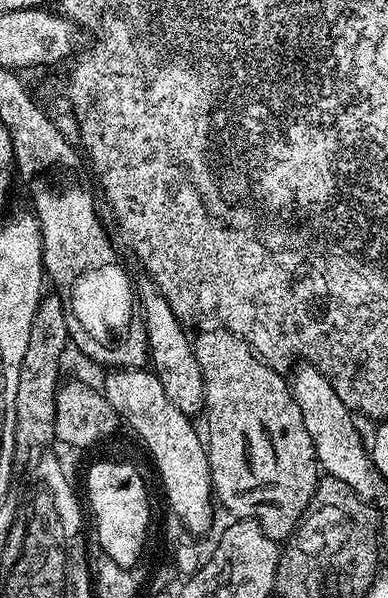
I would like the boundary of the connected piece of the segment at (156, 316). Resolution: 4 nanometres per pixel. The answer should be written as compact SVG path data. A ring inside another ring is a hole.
M146 275L137 276L134 288L138 298L138 308L144 318L146 339L148 340L148 359L151 372L162 383L162 391L166 391L170 403L178 407L187 417L195 418L204 413L204 376L202 367L198 367L198 359L192 350L193 342L190 340L185 326L179 317L174 315L168 301L158 287Z

